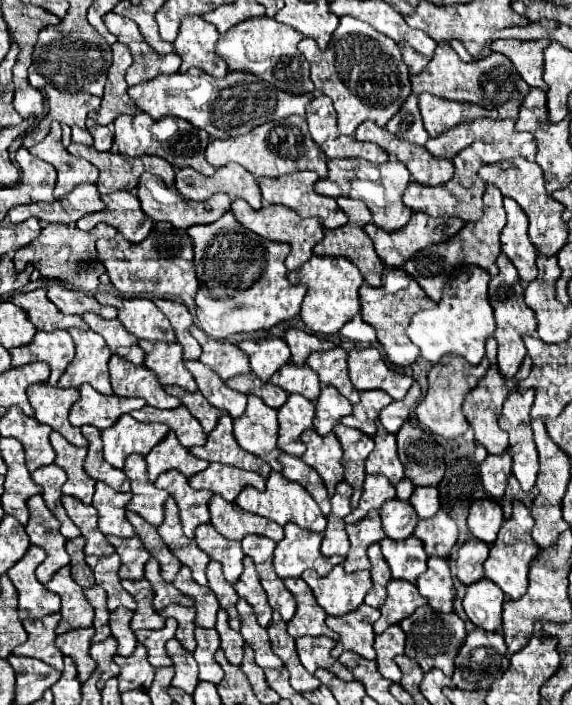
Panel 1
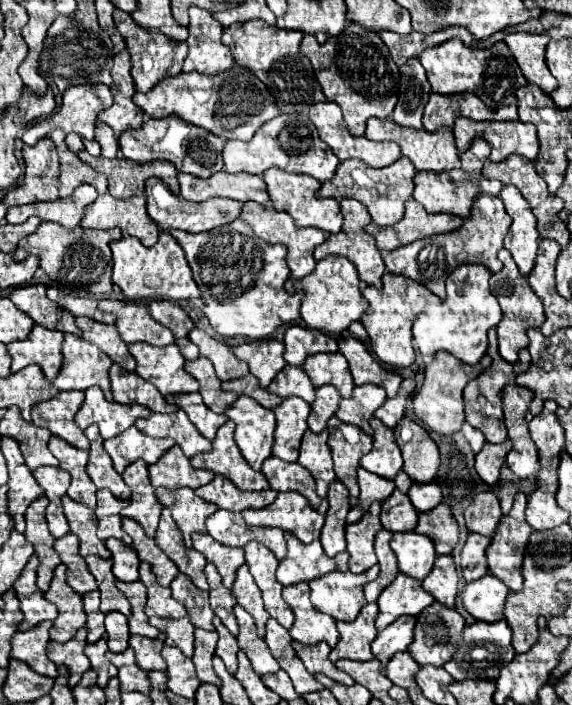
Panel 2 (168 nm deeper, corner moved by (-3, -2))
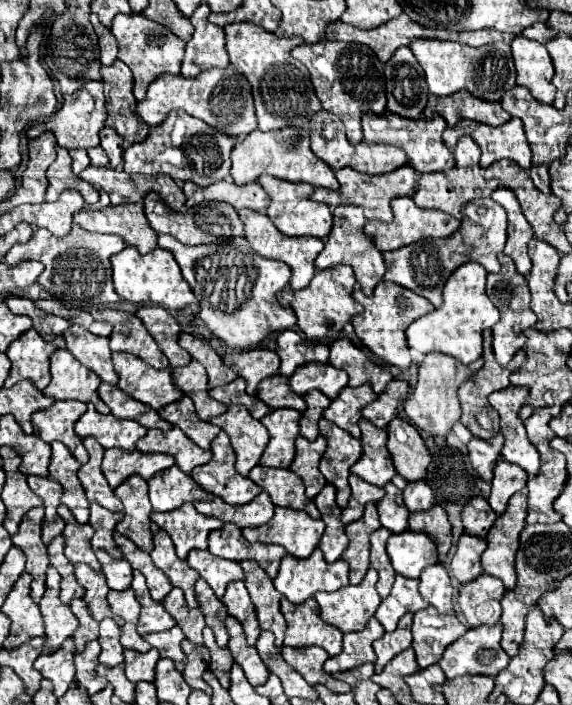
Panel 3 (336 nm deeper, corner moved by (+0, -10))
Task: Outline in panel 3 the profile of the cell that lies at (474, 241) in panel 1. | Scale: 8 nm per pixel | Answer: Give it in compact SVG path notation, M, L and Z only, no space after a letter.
M480 198L466 204L466 214L462 218L460 228L456 234L448 238L428 238L414 244L408 244L406 248L398 248L394 252L384 252L384 264L386 274L384 280L396 282L408 290L414 290L416 294L428 298L436 308L442 304L442 288L448 280L448 276L466 262L478 262L482 264L490 274L496 274L500 270L500 262L496 260L498 252L504 250L506 244L506 210L492 198Z

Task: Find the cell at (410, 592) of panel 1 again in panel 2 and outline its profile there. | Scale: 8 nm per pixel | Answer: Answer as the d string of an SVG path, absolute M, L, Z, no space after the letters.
M399 572L397 578L381 592L377 600L379 604L377 630L383 630L399 616L417 616L433 602L435 598L427 590L423 590L421 580Z

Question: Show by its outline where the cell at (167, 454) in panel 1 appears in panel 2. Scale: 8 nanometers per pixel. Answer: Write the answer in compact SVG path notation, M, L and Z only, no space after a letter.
M173 446L165 456L161 456L153 466L149 466L151 484L155 488L199 488L209 484L215 474L209 474L207 470L197 470L191 466L189 458L181 452L179 446Z

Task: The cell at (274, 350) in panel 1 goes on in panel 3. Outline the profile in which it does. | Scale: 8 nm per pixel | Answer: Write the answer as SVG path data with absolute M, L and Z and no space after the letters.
M254 348L254 350L244 350L238 354L226 356L226 364L246 380L246 392L256 394L256 386L268 378L278 374L280 368L280 358L276 352L268 348Z

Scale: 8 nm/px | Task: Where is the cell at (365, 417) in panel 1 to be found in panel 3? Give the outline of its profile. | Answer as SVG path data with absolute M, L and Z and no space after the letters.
M358 386L358 388L344 388L336 400L324 410L324 418L352 434L354 438L360 438L358 422L362 418L362 408L370 402L374 402L376 394L370 386Z

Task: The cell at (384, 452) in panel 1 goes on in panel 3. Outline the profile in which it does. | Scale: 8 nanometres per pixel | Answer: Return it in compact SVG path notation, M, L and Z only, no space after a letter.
M360 420L360 430L362 430L362 448L364 454L362 458L350 468L352 474L360 476L362 480L376 484L376 486L386 486L386 482L392 480L396 474L390 452L386 448L386 430L376 428L368 420Z

